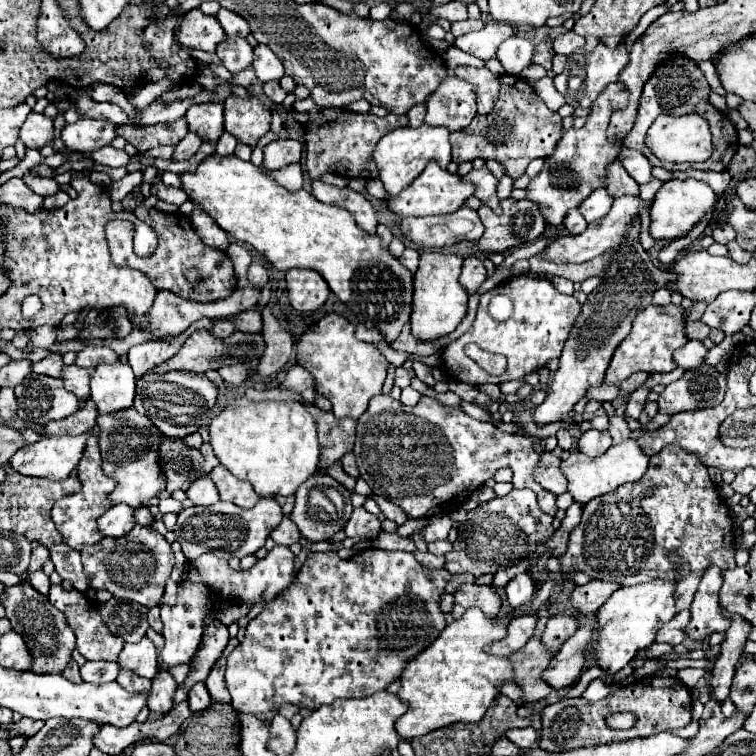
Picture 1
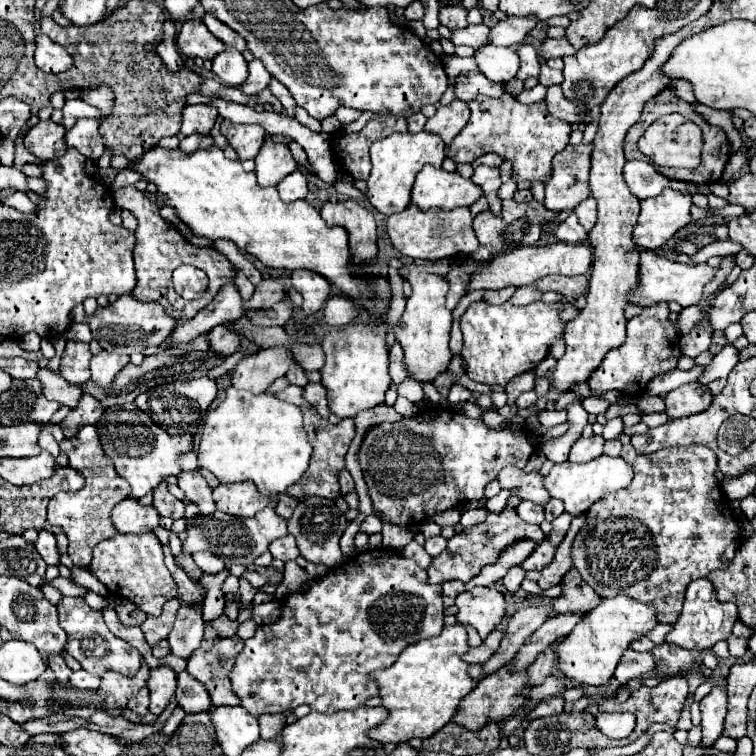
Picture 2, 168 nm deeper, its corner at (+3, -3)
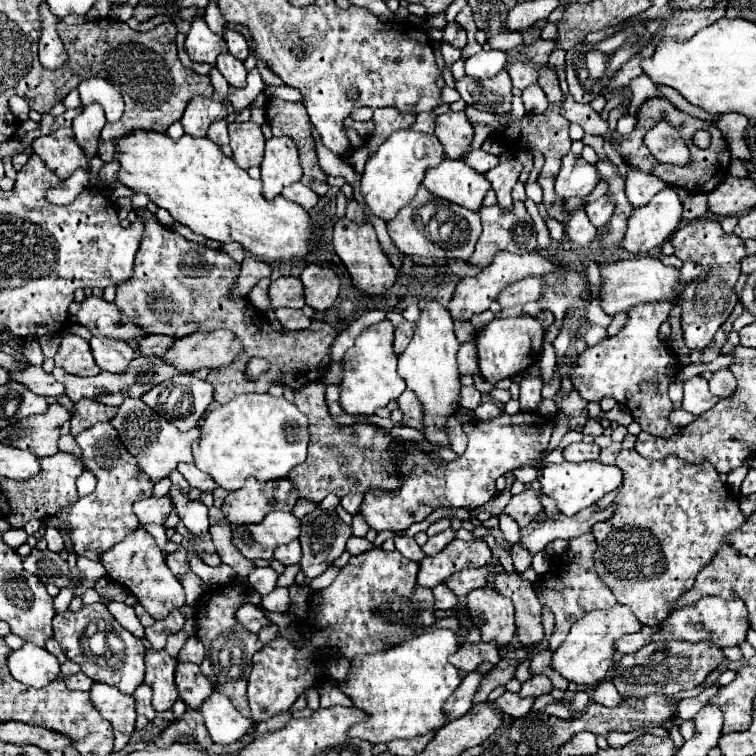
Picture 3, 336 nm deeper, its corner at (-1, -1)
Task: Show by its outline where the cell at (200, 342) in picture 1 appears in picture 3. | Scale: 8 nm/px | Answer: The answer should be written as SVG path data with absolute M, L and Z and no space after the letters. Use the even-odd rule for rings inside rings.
M150 355L150 357L132 359L132 363L128 365L128 369L124 373L100 371L96 377L76 377L76 375L68 375L60 367L56 367L52 371L52 375L56 377L56 381L60 381L66 387L66 397L72 403L78 403L80 399L88 397L88 399L96 399L98 403L104 403L104 405L120 405L126 397L134 397L134 399L142 397L150 387L154 387L166 379L172 379L176 375L176 369L172 365L166 365L160 357Z

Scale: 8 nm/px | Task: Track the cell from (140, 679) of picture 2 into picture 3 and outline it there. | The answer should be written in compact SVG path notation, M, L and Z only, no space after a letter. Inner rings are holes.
M94 683L90 689L90 699L100 715L110 721L116 737L116 751L122 749L134 731L134 697L122 695L114 685Z

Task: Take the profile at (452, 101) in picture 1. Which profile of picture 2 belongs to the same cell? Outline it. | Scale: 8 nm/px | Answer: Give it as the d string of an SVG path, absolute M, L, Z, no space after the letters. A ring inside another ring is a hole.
M454 99L450 105L440 105L436 115L426 121L426 131L438 133L446 145L452 143L452 139L466 127L470 119L470 109L464 101Z

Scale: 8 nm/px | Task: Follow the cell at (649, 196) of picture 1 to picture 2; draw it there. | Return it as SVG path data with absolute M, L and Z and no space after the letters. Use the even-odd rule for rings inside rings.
M642 251L640 253L640 283L630 293L628 301L644 305L644 307L648 307L652 303L660 303L660 301L666 301L666 303L676 301L682 307L696 305L698 301L704 299L704 287L716 277L716 271L718 271L718 267L712 267L708 263L686 265L686 263L670 261L666 257L658 257L652 251Z

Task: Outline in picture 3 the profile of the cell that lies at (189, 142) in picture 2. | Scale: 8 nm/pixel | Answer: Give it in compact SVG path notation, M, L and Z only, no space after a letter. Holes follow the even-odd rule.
M224 119L212 123L208 129L208 139L212 139L216 145L228 145L228 123Z

